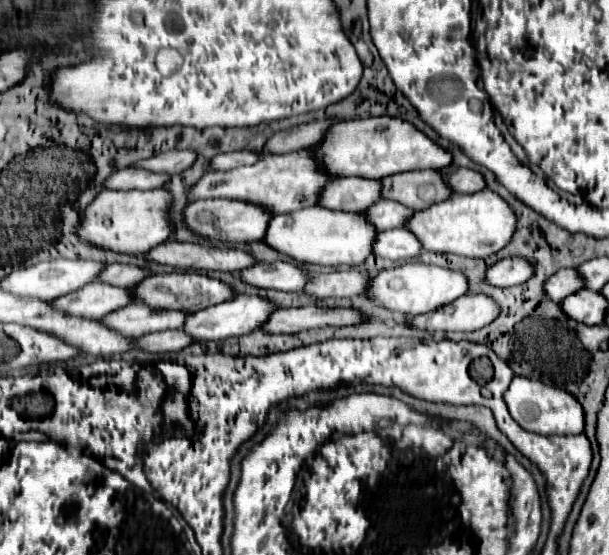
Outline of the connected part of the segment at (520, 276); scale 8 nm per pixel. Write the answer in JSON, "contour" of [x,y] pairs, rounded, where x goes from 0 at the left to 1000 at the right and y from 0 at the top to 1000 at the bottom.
{"contour":[[[831,463],[808,477],[798,492],[805,514],[814,517],[841,517],[867,506],[877,495],[877,474],[860,463]]]}

